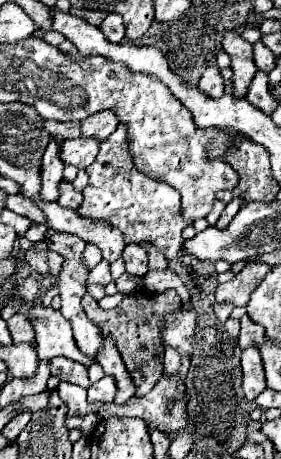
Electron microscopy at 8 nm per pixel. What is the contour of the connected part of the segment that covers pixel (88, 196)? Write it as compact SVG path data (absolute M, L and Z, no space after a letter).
M118 125L118 129L100 143L98 157L86 169L90 183L84 189L84 203L78 213L90 219L102 219L122 231L126 243L148 241L164 251L166 259L176 257L184 239L182 229L192 225L192 221L180 217L180 193L166 185L164 181L152 181L144 177L134 165L128 153L128 135L126 125Z

